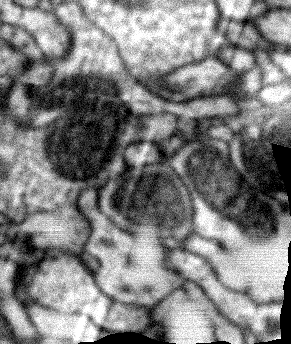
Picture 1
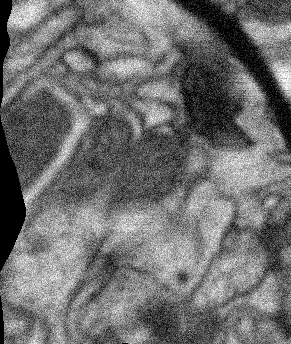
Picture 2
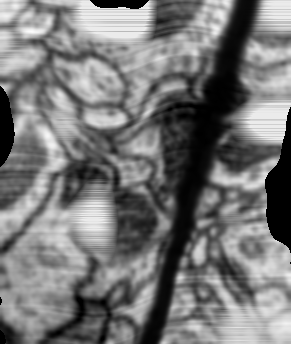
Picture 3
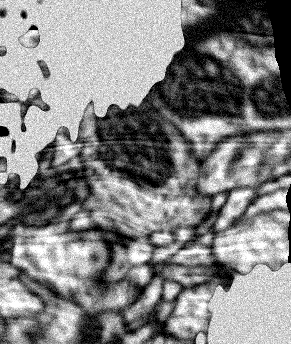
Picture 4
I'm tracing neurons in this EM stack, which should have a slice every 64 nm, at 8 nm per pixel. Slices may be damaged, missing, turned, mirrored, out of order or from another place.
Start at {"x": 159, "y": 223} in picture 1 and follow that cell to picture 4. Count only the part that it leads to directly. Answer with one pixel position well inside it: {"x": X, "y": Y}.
{"x": 37, "y": 213}

